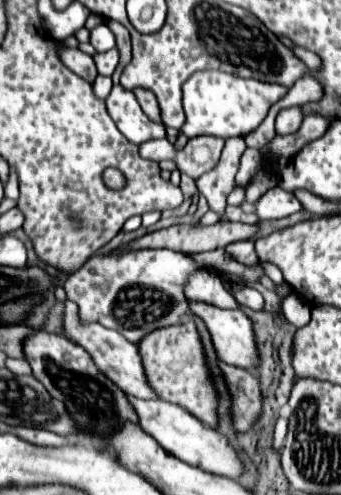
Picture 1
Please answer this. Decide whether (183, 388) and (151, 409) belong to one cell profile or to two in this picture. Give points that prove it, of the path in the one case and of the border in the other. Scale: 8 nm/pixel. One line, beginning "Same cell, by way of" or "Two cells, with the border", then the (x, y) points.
Two cells, with the border (160, 399), (182, 406), (193, 416), (201, 420), (201, 422), (216, 429)

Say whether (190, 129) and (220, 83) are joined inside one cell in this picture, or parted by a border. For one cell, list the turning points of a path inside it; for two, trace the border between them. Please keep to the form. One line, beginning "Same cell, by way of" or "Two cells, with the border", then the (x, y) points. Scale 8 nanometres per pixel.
Same cell, by way of (198, 115)

